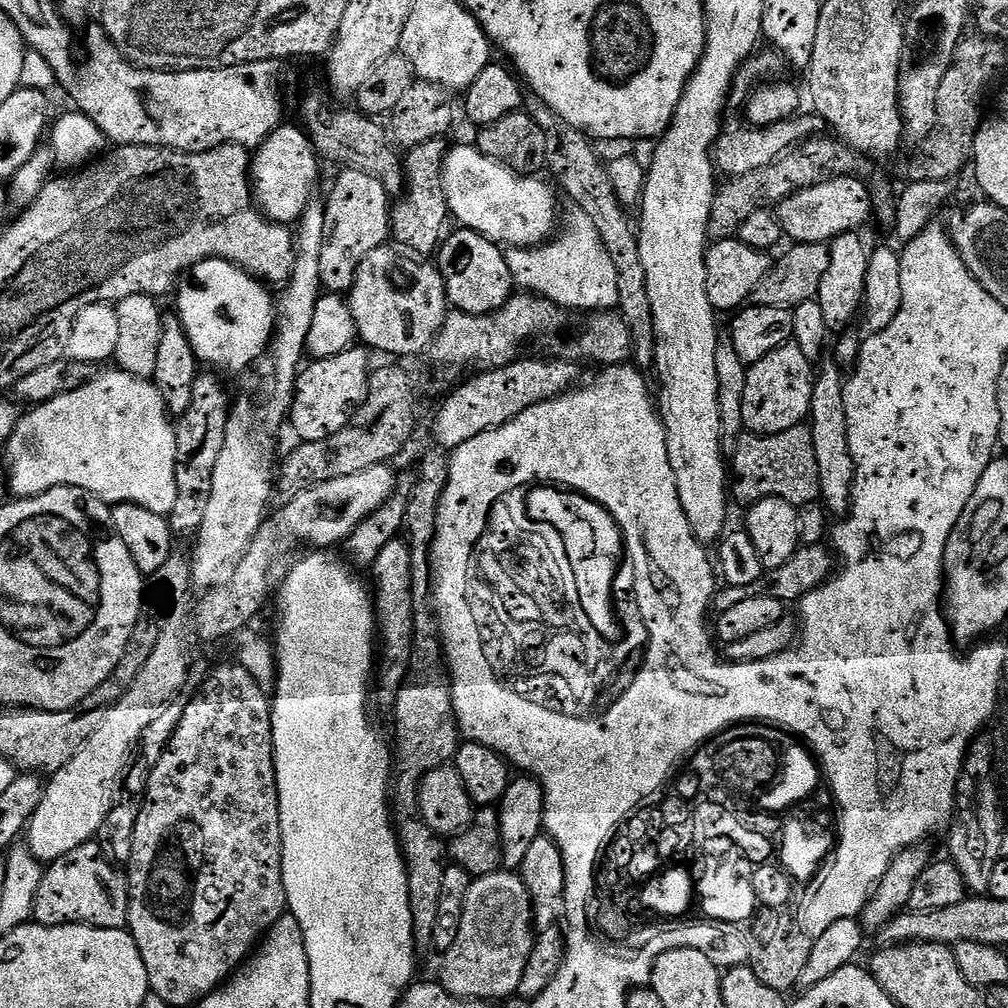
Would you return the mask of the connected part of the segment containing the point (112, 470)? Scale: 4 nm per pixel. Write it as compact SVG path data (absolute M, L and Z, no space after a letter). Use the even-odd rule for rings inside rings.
M113 370L113 372L102 372L96 379L82 386L78 390L70 390L70 394L55 396L50 402L35 405L28 413L21 415L8 440L8 447L3 449L2 456L8 459L8 484L12 487L12 496L21 500L29 500L31 496L41 496L46 490L54 490L62 486L81 488L90 494L94 494L99 500L109 506L118 504L137 504L146 510L154 510L154 514L168 518L171 517L174 506L178 502L178 478L176 477L176 465L180 462L178 454L178 442L176 434L178 428L173 417L168 411L160 389L156 387L151 379L142 376L132 376L129 372Z

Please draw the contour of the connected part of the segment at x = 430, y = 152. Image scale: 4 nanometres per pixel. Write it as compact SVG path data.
M443 139L431 140L430 142L422 142L421 144L419 144L417 148L413 148L411 149L411 151L407 153L406 159L403 161L402 168L403 168L403 171L406 173L406 176L408 172L408 189L405 190L404 197L402 197L400 201L398 199L395 201L395 204L392 210L392 231L390 233L391 239L393 241L397 240L397 242L395 241L395 243L399 245L401 249L403 249L402 247L404 247L404 248L409 248L409 250L412 252L417 252L417 254L420 255L420 258L431 257L428 255L430 255L432 251L433 251L432 252L432 255L433 255L433 253L435 253L437 249L441 247L442 241L445 239L445 236L446 236L446 231L444 232L444 227L447 226L448 220L450 224L448 199L446 198L446 190L444 189L444 157L446 155L446 144L444 143L445 141Z

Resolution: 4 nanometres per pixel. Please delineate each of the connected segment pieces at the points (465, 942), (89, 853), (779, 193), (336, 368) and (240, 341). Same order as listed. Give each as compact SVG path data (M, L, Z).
M501 870L489 876L475 877L464 905L458 943L443 953L444 969L438 976L439 983L450 994L462 996L465 1000L499 1002L507 996L515 997L537 943L532 895L523 876L512 870Z
M89 842L68 856L47 865L40 889L36 892L34 920L53 928L63 924L89 924L95 928L123 928L130 924L128 880L111 859L100 857L99 843Z
M821 134L815 140L808 140L799 148L782 157L778 162L766 166L762 170L750 170L750 174L731 177L728 185L721 187L716 194L712 207L712 221L708 223L709 233L716 238L732 238L739 233L741 226L754 214L763 208L771 209L779 206L784 200L790 199L796 192L804 188L816 187L824 180L845 177L855 173L858 152L844 140Z
M353 346L334 358L312 360L311 363L309 363L309 368L307 365L307 367L297 375L296 393L292 395L290 428L292 424L293 430L301 436L299 439L303 441L303 443L309 444L310 442L322 442L326 438L338 434L353 423L354 417L357 415L358 409L361 405L363 405L370 389L368 355L370 355L370 352L367 347Z
M229 260L202 262L192 268L187 278L179 281L178 291L175 293L175 296L177 295L175 311L180 317L192 343L192 349L196 352L197 361L201 365L211 366L221 373L244 372L264 351L265 353L269 351L274 333L278 328L278 304L277 301L276 304L272 301L272 296L267 290L269 291L256 277L244 271L239 265L230 263Z

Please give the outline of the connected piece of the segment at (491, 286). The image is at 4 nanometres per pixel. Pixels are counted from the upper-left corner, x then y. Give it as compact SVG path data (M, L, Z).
M460 226L455 229L457 232L447 237L439 249L438 267L444 274L444 282L448 285L448 299L459 311L471 316L484 316L488 312L498 311L511 296L514 295L514 283L507 266L505 249L495 244L490 238L478 234L474 230Z

